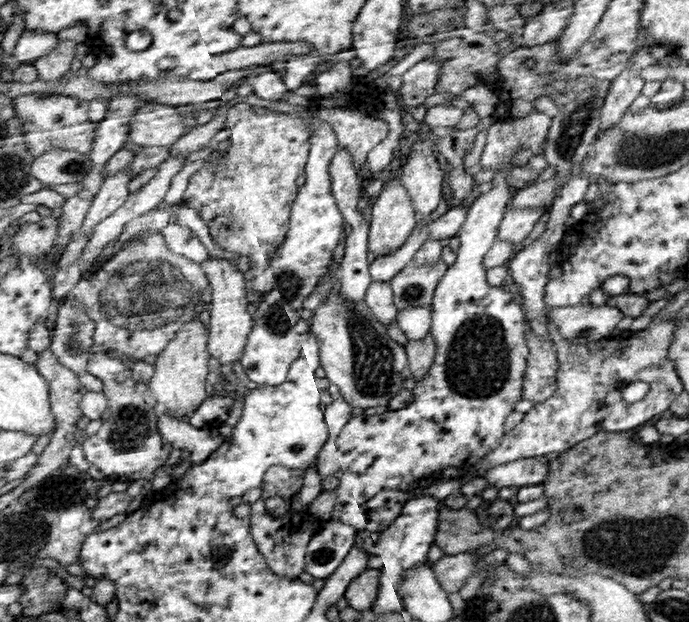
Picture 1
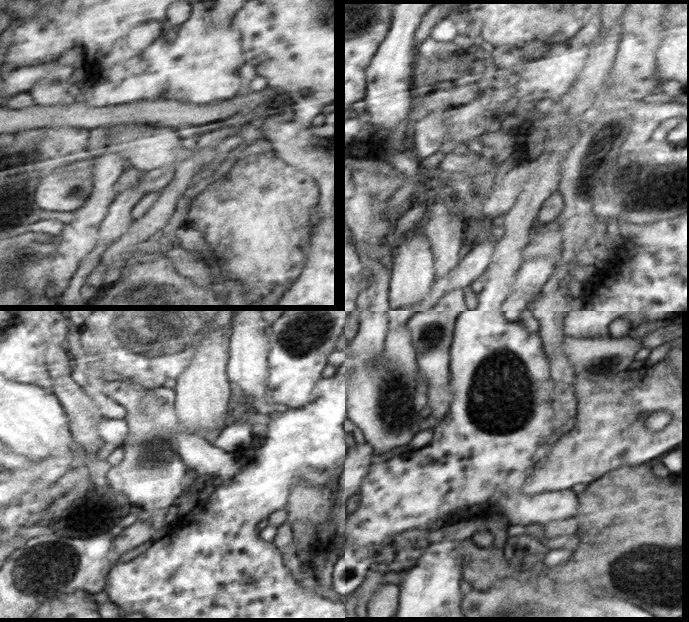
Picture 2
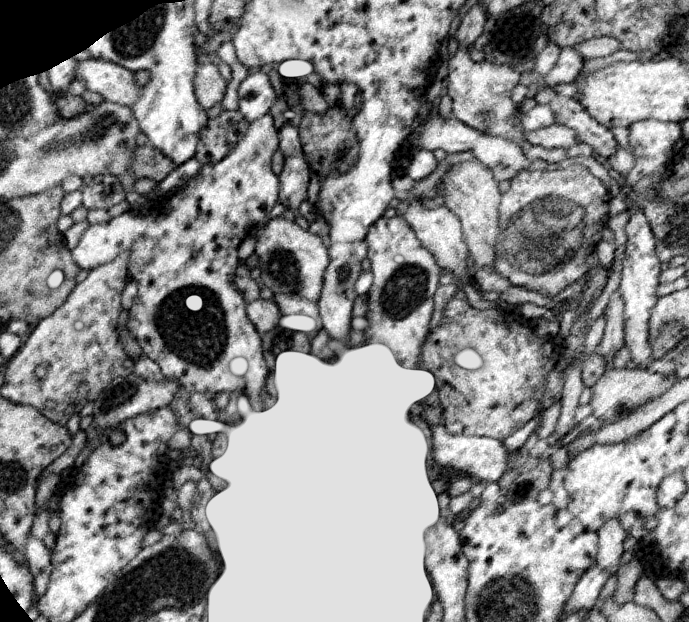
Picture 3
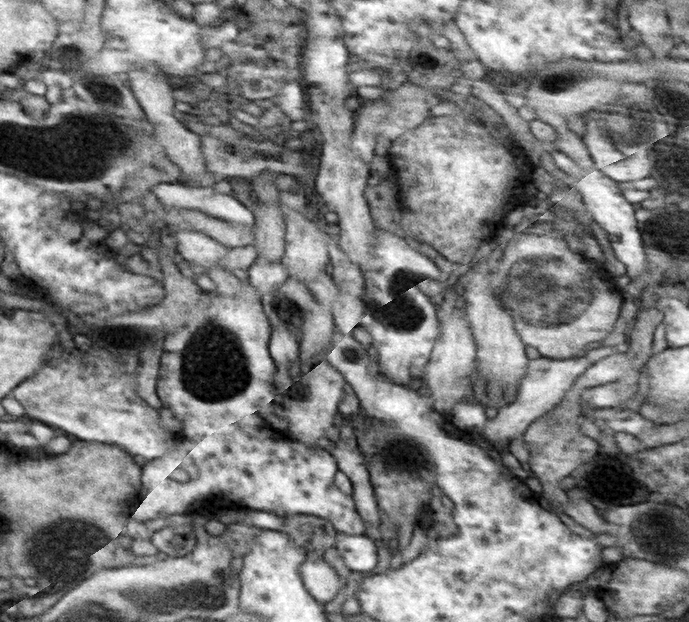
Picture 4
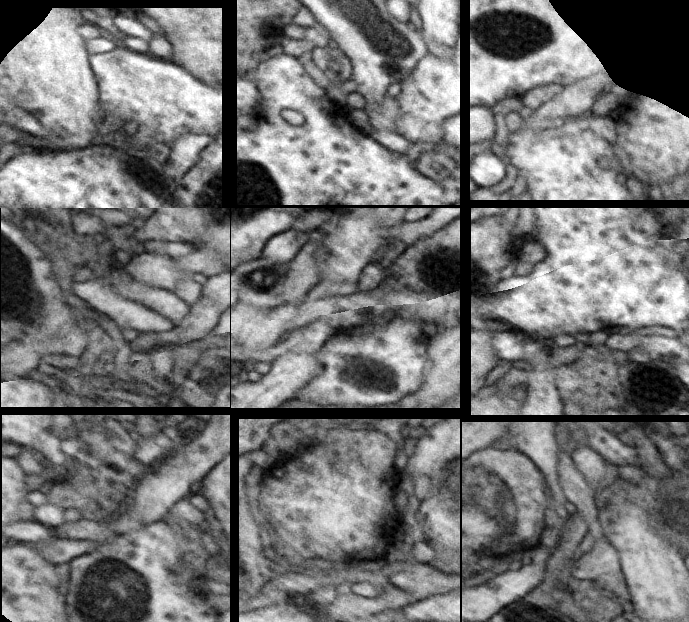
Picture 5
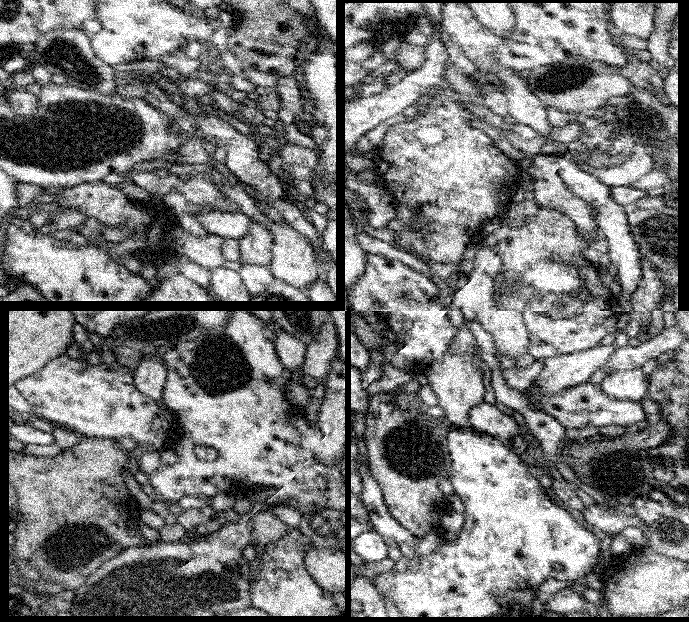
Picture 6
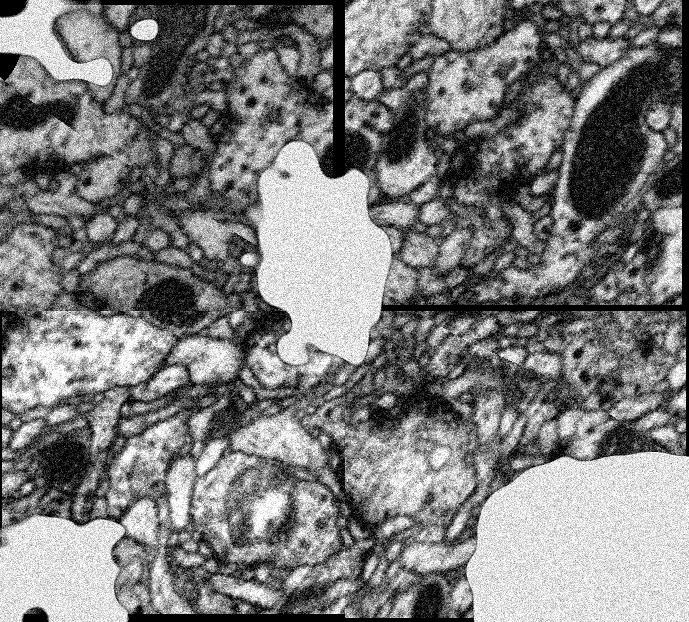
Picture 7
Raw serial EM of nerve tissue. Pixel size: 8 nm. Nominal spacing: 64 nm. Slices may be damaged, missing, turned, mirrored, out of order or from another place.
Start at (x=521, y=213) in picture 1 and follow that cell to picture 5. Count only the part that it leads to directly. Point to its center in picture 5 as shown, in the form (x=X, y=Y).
(x=153, y=267)

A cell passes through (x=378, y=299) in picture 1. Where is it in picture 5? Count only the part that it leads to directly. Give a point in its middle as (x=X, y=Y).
(x=302, y=278)

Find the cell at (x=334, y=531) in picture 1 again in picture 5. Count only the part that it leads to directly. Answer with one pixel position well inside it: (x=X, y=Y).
(x=485, y=169)

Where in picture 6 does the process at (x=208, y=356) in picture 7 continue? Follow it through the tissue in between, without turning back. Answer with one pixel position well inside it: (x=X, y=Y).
(x=457, y=380)

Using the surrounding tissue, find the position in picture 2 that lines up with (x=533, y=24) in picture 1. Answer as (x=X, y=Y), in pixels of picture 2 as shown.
(x=547, y=67)

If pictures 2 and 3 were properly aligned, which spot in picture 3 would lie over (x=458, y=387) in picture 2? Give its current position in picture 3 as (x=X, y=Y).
(x=235, y=312)

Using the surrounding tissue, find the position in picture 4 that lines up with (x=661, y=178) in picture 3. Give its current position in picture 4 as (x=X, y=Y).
(x=674, y=285)

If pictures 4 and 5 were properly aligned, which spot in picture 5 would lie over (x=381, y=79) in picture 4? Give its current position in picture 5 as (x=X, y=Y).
(x=203, y=521)

